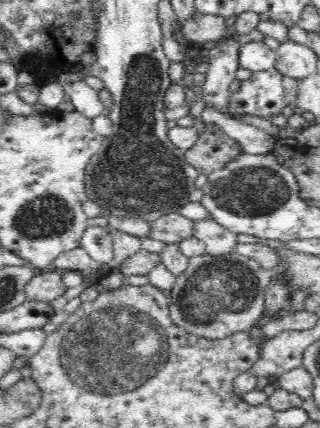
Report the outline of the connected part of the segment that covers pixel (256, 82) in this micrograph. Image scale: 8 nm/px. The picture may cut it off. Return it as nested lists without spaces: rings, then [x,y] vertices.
[[[275,67],[271,70],[253,72],[250,78],[241,82],[240,89],[231,94],[227,112],[221,112],[221,114],[228,113],[233,118],[241,114],[252,114],[269,120],[271,115],[279,114],[283,107],[296,100],[298,86],[299,81],[297,79],[281,74]]]

